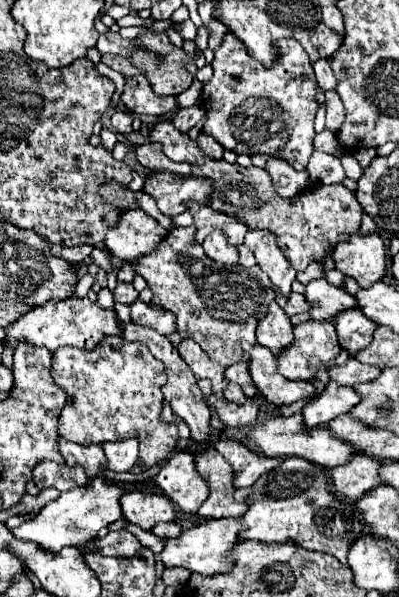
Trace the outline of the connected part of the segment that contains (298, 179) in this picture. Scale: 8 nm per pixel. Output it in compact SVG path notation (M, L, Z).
M252 155L252 163L270 173L274 191L280 197L298 195L308 185L308 171L296 171L288 161L272 155Z

